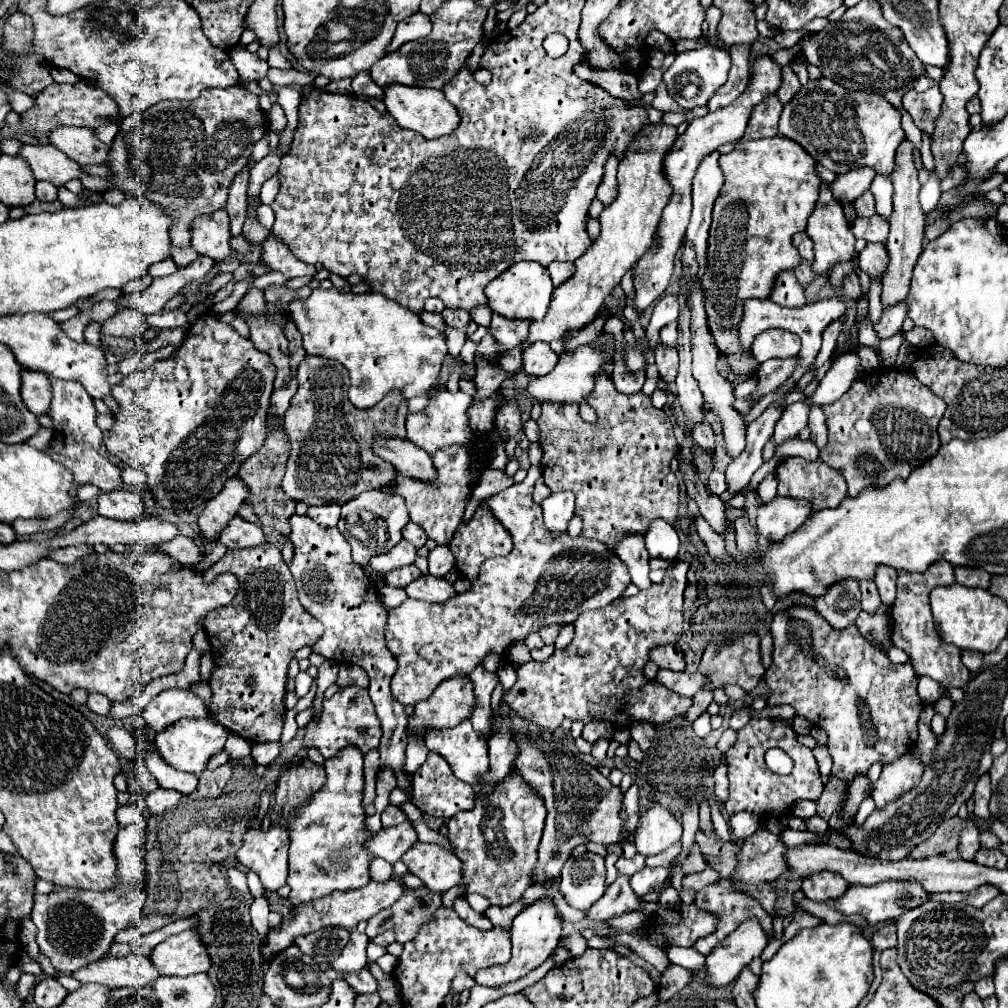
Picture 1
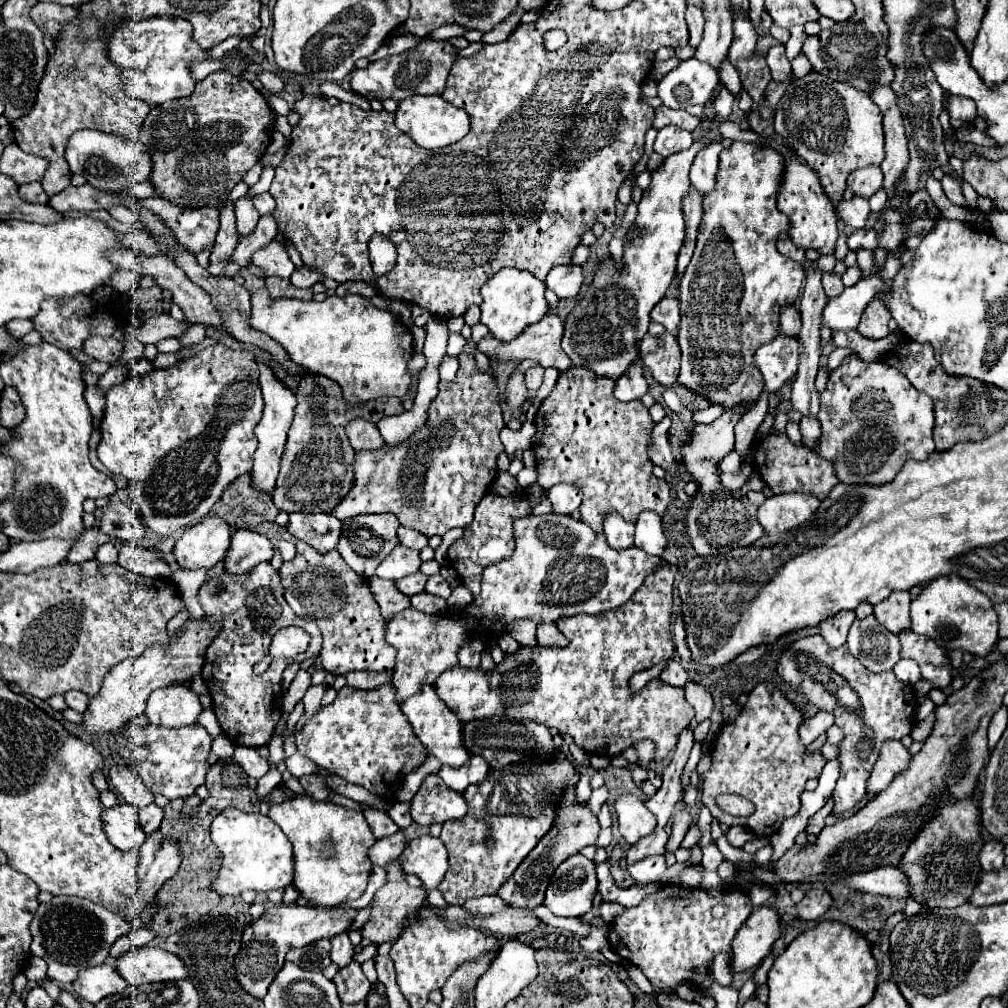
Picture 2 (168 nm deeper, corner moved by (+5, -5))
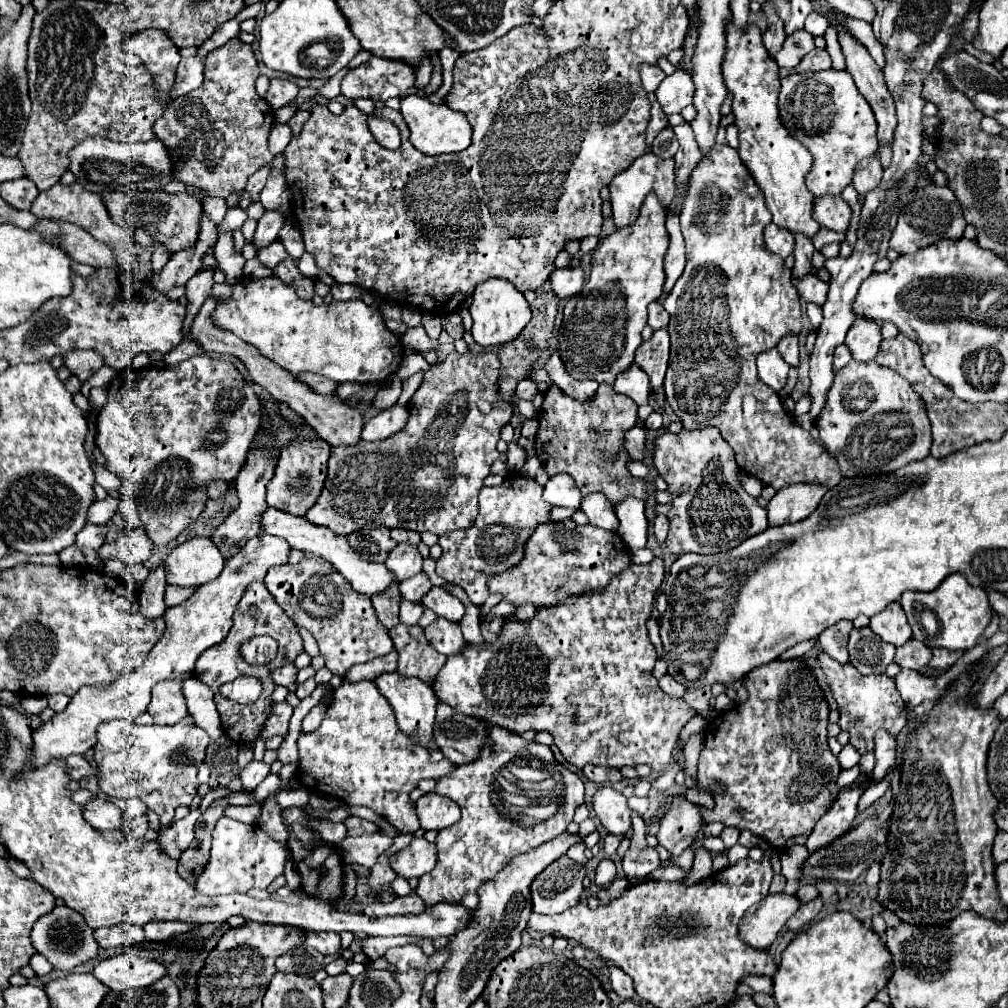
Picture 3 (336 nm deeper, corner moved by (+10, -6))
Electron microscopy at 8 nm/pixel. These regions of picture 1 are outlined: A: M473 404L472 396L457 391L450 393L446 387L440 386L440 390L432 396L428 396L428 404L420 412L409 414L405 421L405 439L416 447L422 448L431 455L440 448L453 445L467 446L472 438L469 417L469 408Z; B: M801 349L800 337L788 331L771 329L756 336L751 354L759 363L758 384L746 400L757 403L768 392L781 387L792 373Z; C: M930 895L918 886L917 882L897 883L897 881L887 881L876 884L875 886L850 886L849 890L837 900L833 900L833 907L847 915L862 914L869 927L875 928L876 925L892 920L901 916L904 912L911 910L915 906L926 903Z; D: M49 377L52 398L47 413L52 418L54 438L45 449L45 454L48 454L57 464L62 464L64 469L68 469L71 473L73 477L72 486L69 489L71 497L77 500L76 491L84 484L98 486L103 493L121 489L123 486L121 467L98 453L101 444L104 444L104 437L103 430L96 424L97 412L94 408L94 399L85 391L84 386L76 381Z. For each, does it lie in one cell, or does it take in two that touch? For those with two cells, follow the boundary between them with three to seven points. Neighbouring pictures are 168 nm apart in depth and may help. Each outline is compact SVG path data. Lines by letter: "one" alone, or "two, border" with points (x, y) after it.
A: one
B: two, border (796, 357), (770, 358), (759, 363)
C: one
D: one

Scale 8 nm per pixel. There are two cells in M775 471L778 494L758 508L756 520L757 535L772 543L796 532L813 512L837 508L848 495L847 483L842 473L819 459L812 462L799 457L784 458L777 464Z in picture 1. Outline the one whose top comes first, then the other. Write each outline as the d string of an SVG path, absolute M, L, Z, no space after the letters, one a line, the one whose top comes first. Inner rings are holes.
M799 457L784 458L777 464L775 471L778 481L777 496L808 500L812 502L813 512L837 508L848 495L847 483L842 473L819 459L812 462Z
M776 496L757 513L757 535L773 543L796 532L813 513L813 505L805 499Z

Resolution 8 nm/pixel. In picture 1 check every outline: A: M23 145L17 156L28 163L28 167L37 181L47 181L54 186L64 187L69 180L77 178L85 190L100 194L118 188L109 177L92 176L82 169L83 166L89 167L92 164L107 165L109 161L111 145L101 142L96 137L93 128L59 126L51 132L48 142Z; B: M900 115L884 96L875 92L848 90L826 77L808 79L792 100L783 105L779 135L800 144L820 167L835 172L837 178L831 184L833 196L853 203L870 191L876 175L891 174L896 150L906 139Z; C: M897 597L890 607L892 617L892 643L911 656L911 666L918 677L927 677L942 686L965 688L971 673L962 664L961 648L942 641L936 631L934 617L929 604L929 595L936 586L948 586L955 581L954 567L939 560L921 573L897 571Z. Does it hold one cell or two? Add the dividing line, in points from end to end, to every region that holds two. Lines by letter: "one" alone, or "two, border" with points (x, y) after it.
A: two, border (48, 142), (61, 149), (82, 166)
B: two, border (877, 174), (870, 167), (863, 166), (852, 168), (837, 175)
C: one

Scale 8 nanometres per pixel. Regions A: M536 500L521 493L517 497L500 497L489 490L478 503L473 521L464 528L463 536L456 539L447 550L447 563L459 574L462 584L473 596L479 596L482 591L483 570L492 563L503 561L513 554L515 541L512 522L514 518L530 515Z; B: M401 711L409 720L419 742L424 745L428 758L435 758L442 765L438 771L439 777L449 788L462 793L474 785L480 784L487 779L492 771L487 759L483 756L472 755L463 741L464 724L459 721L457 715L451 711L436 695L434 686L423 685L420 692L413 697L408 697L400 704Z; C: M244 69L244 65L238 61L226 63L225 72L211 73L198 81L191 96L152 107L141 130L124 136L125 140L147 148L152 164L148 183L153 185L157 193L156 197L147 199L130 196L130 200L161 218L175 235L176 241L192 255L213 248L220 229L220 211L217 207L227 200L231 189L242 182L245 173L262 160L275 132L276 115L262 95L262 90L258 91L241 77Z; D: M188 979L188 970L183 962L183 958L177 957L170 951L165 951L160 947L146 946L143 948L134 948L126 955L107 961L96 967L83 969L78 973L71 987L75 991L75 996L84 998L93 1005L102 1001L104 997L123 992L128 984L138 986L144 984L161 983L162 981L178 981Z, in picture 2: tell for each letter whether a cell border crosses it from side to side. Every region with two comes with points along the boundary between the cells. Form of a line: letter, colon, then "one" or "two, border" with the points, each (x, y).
A: one
B: two, border (471, 754), (457, 768), (448, 765), (442, 766)
C: two, border (156, 197), (161, 197), (183, 207), (213, 205), (216, 208)
D: two, border (113, 961), (113, 967), (128, 983)

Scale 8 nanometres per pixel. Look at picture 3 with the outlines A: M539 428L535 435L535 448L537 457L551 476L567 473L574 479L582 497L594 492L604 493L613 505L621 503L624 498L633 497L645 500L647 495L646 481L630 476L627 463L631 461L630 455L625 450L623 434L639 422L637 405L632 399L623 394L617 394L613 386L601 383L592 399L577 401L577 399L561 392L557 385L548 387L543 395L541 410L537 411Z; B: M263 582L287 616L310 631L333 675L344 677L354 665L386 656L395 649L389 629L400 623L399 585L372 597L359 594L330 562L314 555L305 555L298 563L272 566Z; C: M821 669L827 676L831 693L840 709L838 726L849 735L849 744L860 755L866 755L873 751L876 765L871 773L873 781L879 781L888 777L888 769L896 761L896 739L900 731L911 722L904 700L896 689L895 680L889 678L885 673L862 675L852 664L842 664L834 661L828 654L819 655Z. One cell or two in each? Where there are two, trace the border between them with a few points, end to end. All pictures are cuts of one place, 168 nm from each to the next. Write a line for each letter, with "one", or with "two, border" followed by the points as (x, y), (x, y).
A: one
B: two, border (371, 597), (375, 616), (388, 629)
C: two, border (894, 737), (885, 729), (880, 728), (874, 734), (873, 751)

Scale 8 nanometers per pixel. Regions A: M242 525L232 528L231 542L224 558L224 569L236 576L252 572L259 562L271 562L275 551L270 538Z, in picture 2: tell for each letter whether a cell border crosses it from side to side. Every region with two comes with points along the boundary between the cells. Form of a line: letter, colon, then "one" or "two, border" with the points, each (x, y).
A: one

